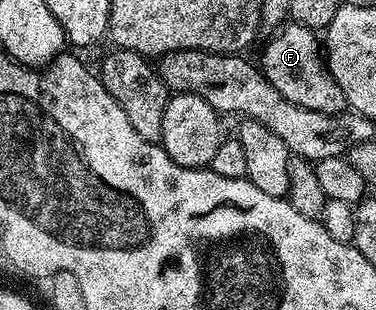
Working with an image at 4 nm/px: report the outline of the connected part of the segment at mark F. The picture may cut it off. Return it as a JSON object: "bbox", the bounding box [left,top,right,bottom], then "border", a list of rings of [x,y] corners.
{"bbox":[258,21,346,114],"border":[[[289,21],[273,34],[276,35],[264,46],[264,55],[258,58],[266,80],[270,80],[270,84],[274,84],[274,88],[278,88],[278,92],[282,92],[282,96],[286,96],[292,104],[327,114],[341,113],[346,106],[342,88],[338,88],[334,76],[328,71],[326,54],[317,31]]]}

